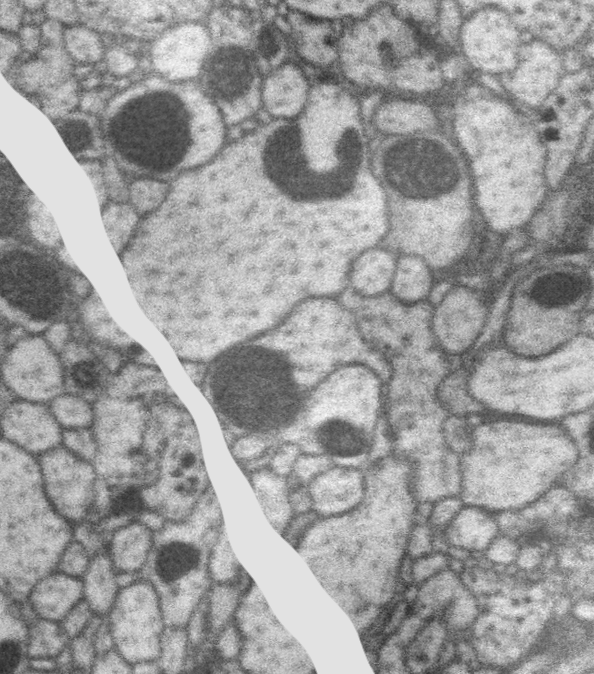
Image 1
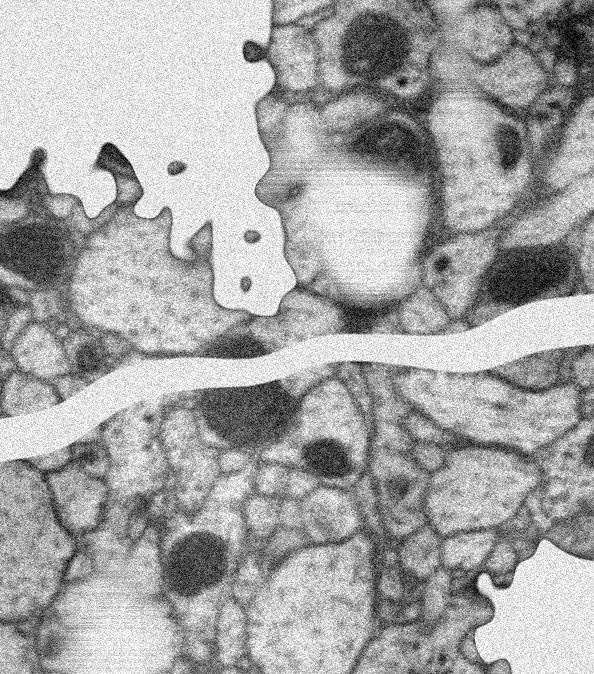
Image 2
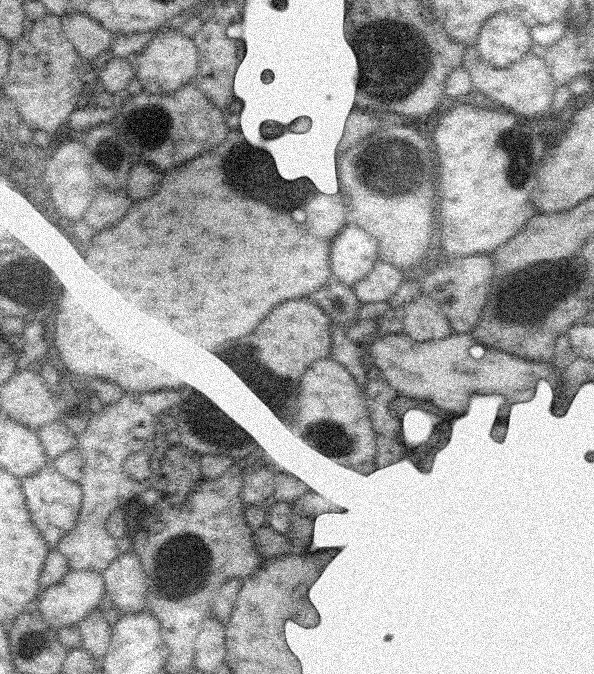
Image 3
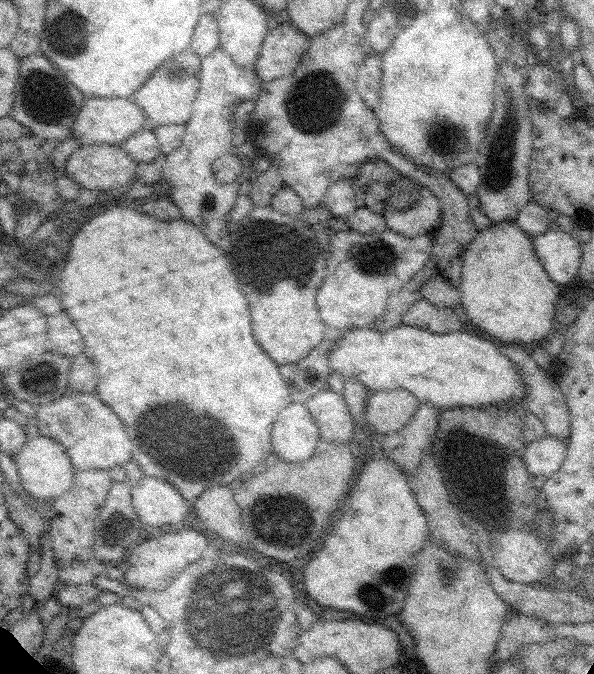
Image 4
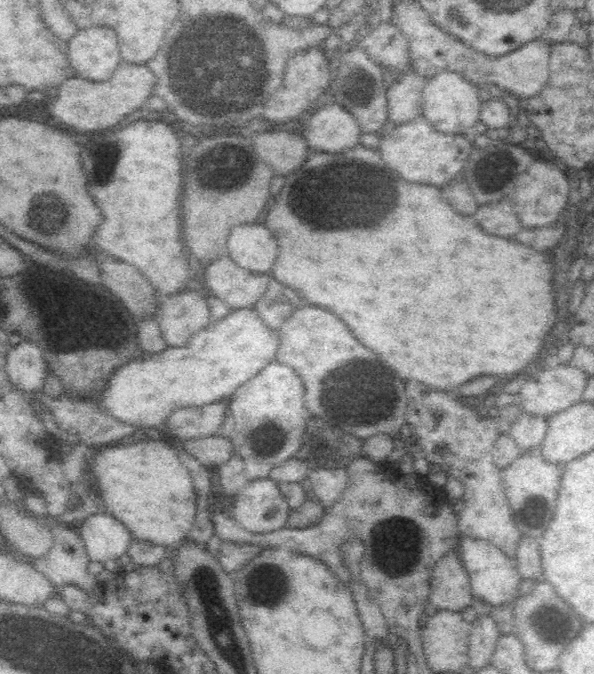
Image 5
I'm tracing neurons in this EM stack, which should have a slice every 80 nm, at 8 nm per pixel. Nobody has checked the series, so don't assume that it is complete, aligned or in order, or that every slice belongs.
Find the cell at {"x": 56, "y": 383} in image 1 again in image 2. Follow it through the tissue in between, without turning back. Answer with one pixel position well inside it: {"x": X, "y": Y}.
{"x": 38, "y": 353}

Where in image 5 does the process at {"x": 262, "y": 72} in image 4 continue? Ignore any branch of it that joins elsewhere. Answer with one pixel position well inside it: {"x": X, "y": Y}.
{"x": 449, "y": 592}

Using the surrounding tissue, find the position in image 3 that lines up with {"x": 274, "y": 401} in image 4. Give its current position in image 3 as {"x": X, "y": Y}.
{"x": 316, "y": 263}

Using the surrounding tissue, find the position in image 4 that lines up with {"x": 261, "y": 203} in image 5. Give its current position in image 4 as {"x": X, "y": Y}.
{"x": 260, "y": 471}

